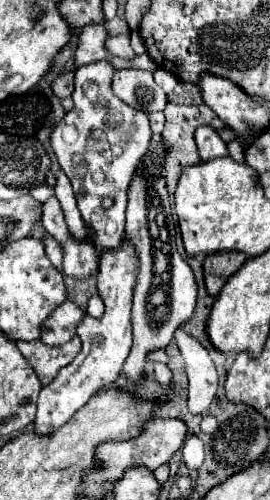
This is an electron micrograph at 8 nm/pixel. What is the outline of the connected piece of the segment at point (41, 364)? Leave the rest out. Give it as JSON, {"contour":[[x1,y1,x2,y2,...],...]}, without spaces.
{"contour":[[75,335,71,341,67,341,61,347,43,345,39,339,37,341,17,341,17,347,27,357,27,361,33,365,39,381,43,385,49,385,49,381,53,381,53,377,57,377,57,373,77,357,77,353,81,351,81,341]]}

